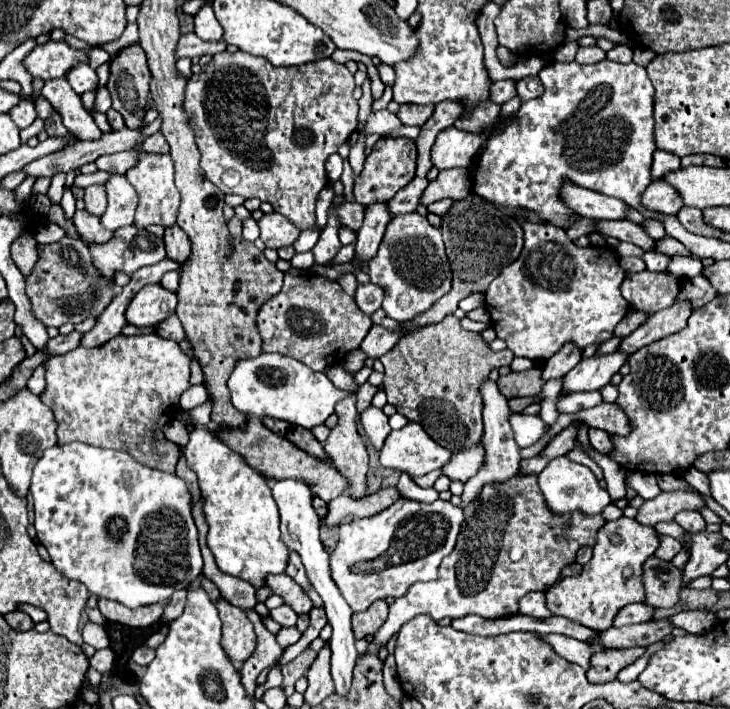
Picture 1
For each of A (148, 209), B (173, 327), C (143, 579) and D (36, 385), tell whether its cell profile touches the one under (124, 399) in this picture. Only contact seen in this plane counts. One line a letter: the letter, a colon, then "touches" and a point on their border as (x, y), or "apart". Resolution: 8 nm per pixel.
A: apart
B: touches (166, 338)
C: touches (121, 451)
D: touches (44, 378)

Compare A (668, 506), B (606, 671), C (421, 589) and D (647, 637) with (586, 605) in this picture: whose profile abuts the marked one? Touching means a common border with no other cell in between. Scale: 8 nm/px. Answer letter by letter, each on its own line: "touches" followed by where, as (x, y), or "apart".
A: touches (643, 523)
B: apart
C: touches (597, 533)
D: touches (604, 629)

